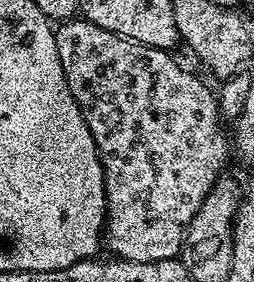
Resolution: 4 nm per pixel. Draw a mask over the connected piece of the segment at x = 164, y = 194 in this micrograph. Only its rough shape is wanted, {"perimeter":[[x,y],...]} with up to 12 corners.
{"perimeter":[[73,16],[58,60],[104,166],[106,246],[157,262],[221,177],[217,95]]}

